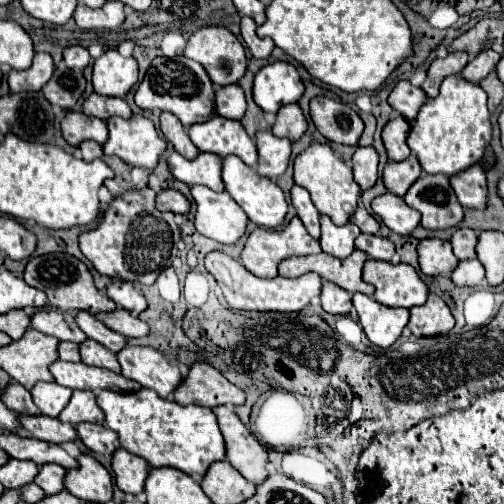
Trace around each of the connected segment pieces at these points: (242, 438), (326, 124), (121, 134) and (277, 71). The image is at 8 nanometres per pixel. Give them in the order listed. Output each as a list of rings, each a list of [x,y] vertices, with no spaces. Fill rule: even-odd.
[[[231,406],[213,408],[227,446],[227,460],[253,484],[267,478],[267,448],[243,426]]]
[[[327,96],[311,100],[311,120],[327,140],[345,146],[357,146],[363,132],[363,120],[359,114],[347,104],[335,102]]]
[[[111,116],[107,120],[109,138],[103,144],[105,154],[119,156],[131,166],[141,166],[153,170],[159,156],[165,152],[167,142],[155,130],[155,124],[145,116],[119,118]]]
[[[273,62],[263,66],[253,80],[253,102],[263,112],[277,112],[285,104],[293,104],[303,96],[303,82],[295,66]]]

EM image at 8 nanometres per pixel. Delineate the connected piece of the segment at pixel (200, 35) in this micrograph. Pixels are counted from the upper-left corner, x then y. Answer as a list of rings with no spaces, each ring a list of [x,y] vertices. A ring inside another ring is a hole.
[[[207,26],[191,34],[183,56],[199,62],[215,88],[237,84],[247,70],[245,48],[223,26]]]

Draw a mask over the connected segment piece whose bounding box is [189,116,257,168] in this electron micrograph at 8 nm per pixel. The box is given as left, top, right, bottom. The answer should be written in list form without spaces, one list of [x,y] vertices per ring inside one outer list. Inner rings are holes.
[[[213,116],[203,124],[191,126],[189,138],[199,152],[213,152],[221,158],[235,154],[251,168],[257,164],[255,142],[247,136],[245,128],[237,120]]]

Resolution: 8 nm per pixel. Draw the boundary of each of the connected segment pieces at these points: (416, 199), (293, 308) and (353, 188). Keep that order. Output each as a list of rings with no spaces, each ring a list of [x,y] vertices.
[[[423,174],[403,196],[405,204],[421,214],[421,226],[429,230],[453,228],[463,220],[463,206],[453,196],[447,176]]]
[[[209,252],[205,256],[207,270],[215,276],[223,290],[223,296],[231,308],[237,310],[259,310],[259,312],[299,312],[321,292],[321,278],[315,272],[307,272],[299,278],[271,278],[263,280],[247,272],[247,268],[223,252]]]
[[[313,142],[293,160],[293,166],[295,166],[295,176],[293,176],[295,184],[303,186],[311,194],[311,200],[319,210],[319,214],[327,214],[337,226],[347,224],[351,212],[357,208],[359,186],[353,182],[351,168],[339,156],[333,154],[329,144]]]

